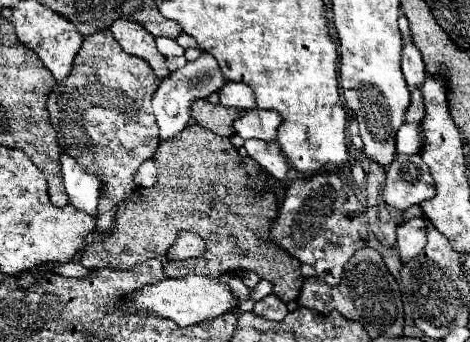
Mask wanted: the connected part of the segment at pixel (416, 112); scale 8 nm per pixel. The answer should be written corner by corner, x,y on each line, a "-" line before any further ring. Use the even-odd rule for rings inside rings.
413,89
411,93
411,105
407,109
405,121
421,121
421,117
425,117
425,107
423,107
423,97
419,89

